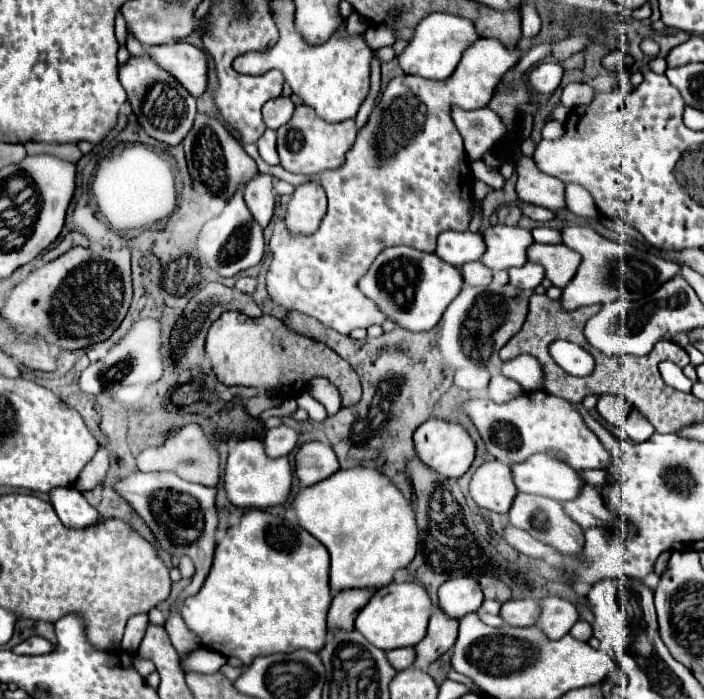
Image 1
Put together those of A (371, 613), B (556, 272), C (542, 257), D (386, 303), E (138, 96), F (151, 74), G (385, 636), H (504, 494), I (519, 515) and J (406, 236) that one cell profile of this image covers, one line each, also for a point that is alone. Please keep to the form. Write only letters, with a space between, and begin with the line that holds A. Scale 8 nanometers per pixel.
A G
B C
D
E F
H
I
J

